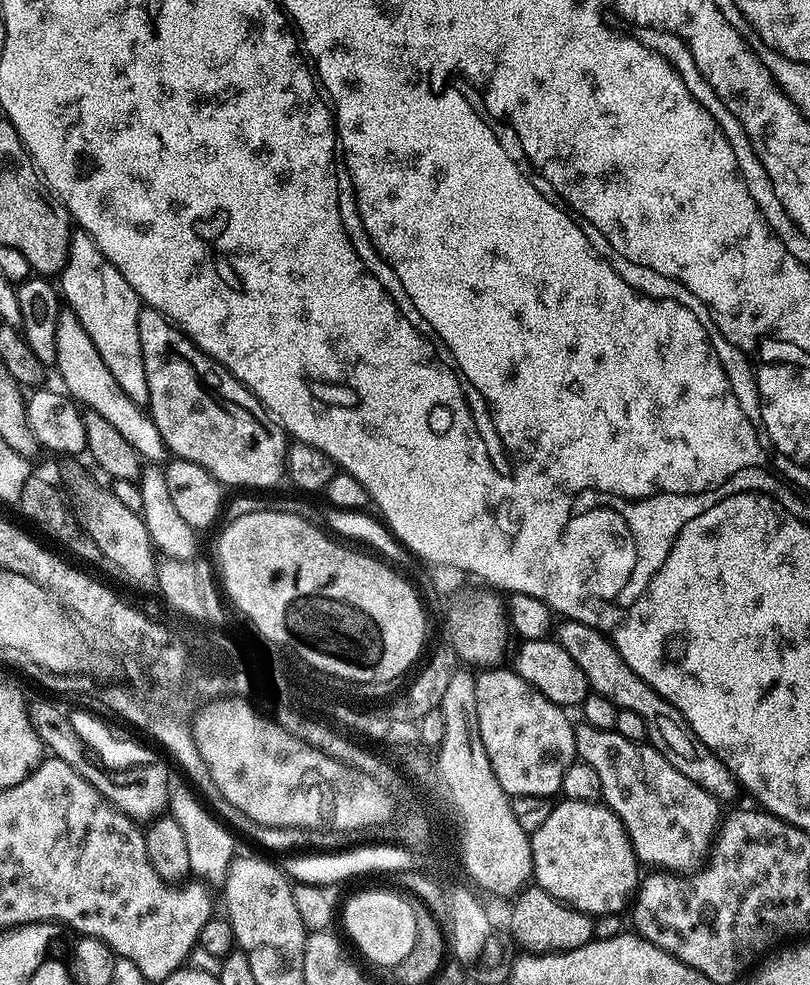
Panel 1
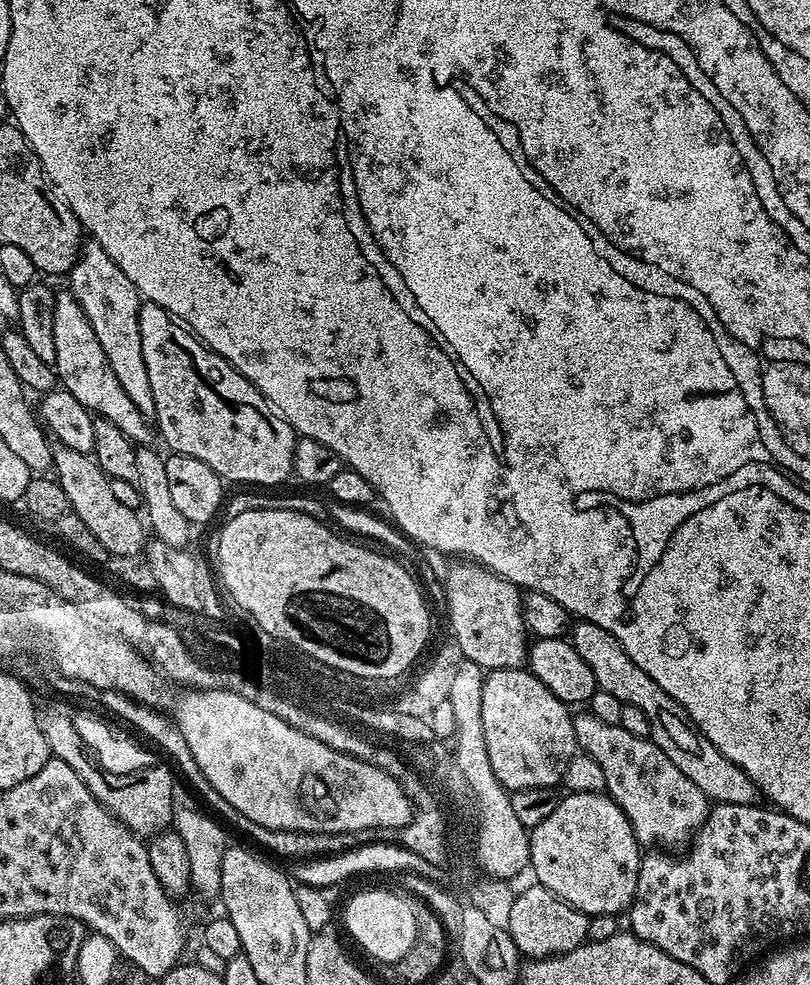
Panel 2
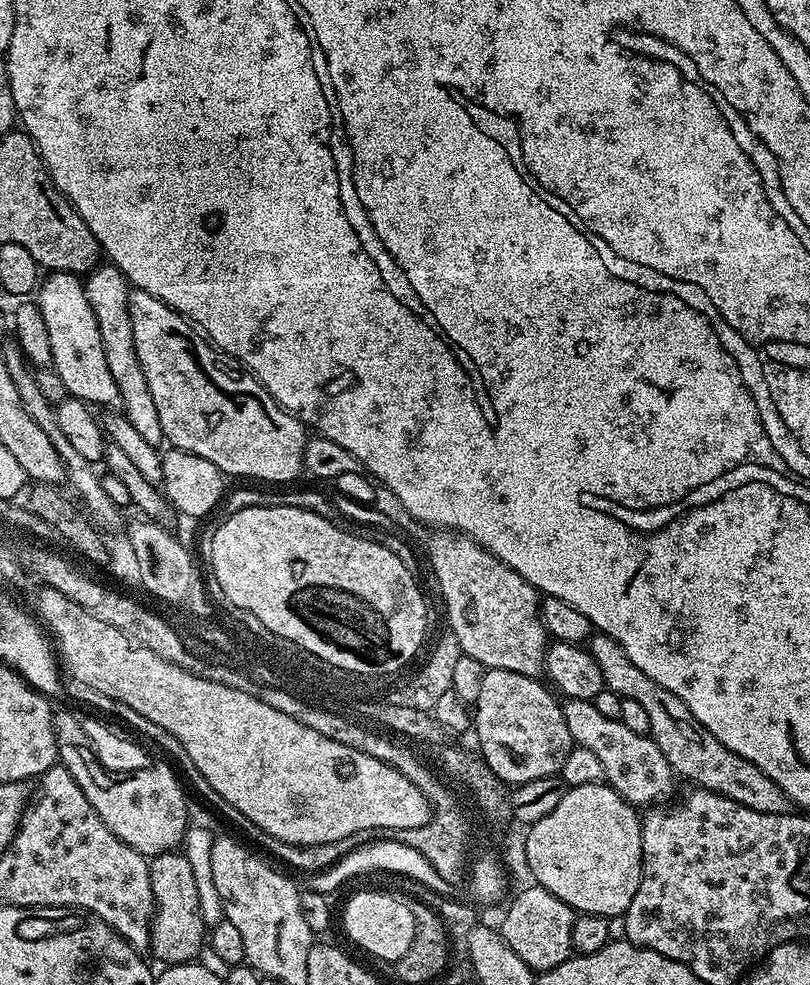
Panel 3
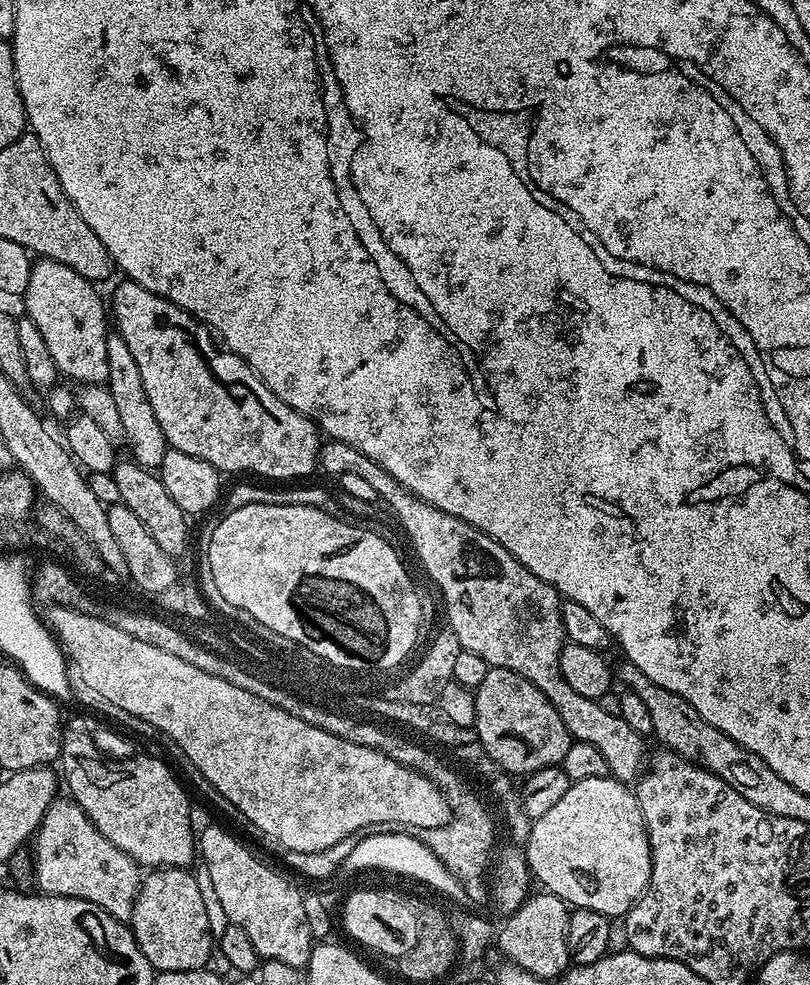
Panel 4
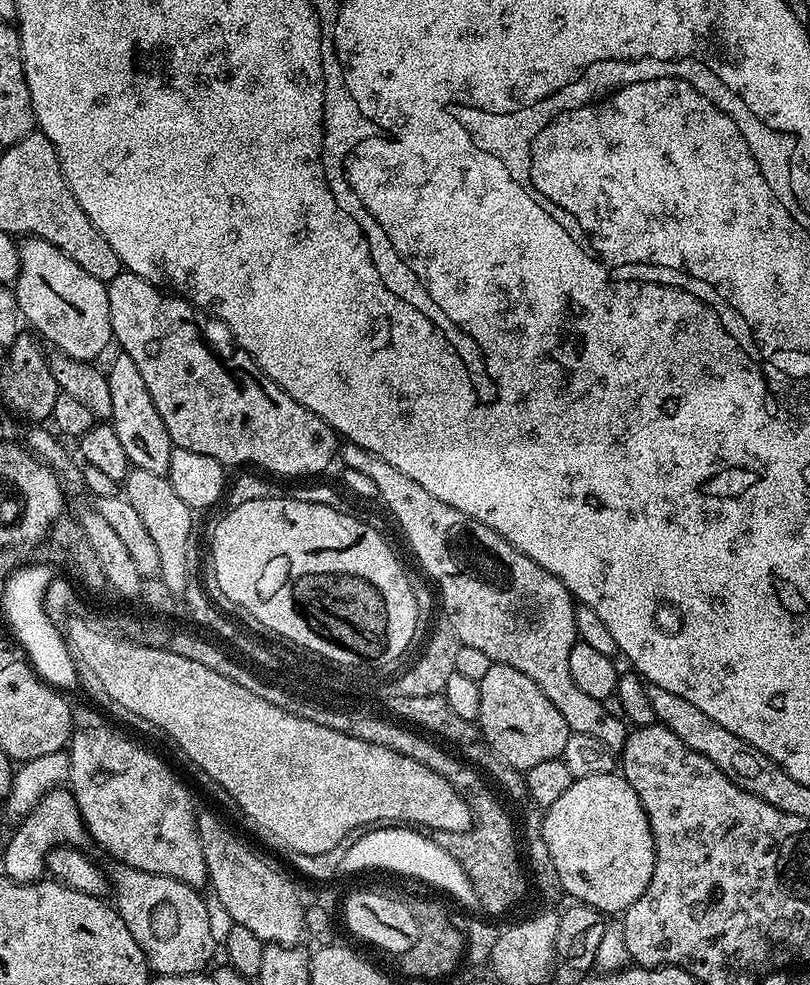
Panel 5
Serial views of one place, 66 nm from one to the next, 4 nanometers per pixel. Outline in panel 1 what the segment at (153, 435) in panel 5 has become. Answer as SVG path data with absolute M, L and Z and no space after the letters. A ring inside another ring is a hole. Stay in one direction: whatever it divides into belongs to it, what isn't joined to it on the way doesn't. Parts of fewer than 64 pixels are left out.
M83 230L72 233L68 257L63 270L58 273L58 291L67 311L73 312L78 322L82 322L82 330L90 334L98 354L102 354L102 362L106 362L110 374L114 374L118 386L130 394L135 404L147 405L150 385L146 382L142 342L138 338L138 318L142 307L140 295Z

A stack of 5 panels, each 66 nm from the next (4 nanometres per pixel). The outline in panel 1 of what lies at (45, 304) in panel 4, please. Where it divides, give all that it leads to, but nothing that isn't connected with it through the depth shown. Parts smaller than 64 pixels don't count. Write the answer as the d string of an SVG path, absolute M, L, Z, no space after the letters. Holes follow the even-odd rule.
M61 311L58 342L58 354L54 368L55 371L60 371L60 380L64 383L63 391L71 396L77 405L102 414L102 418L112 423L117 428L118 434L122 434L122 438L126 438L126 442L130 442L130 446L138 450L141 461L167 461L170 453L168 447L164 445L162 434L158 434L158 426L154 426L151 415L141 405L135 404L130 394L122 390L122 386L118 386L106 362L102 362L102 354L98 354L98 349L94 347L90 334L82 330L82 322L78 322L73 312Z

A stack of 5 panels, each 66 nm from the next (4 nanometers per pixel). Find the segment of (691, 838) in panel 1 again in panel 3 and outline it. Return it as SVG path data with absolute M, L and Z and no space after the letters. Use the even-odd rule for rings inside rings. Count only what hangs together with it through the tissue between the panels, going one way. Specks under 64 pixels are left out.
M565 699L562 707L573 745L591 750L599 758L606 783L626 803L633 806L656 806L659 800L671 794L674 773L651 735L634 734L634 730L629 730L621 720L606 718L606 714L601 714L596 703L591 700Z

